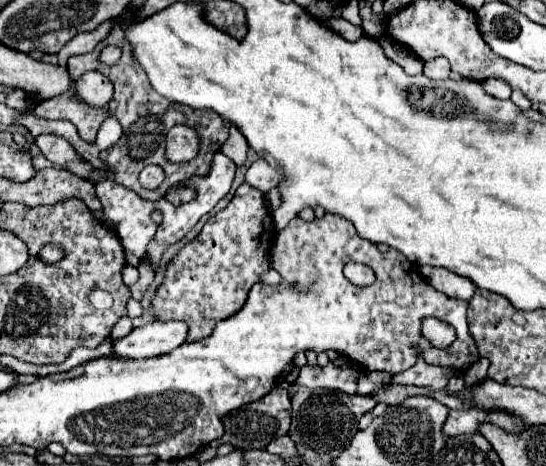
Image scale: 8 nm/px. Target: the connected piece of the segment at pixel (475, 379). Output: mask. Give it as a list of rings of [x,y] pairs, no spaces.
[[[481,357],[477,363],[473,363],[473,367],[465,371],[465,383],[479,383],[481,379],[487,377],[487,369],[489,369],[489,359]]]

